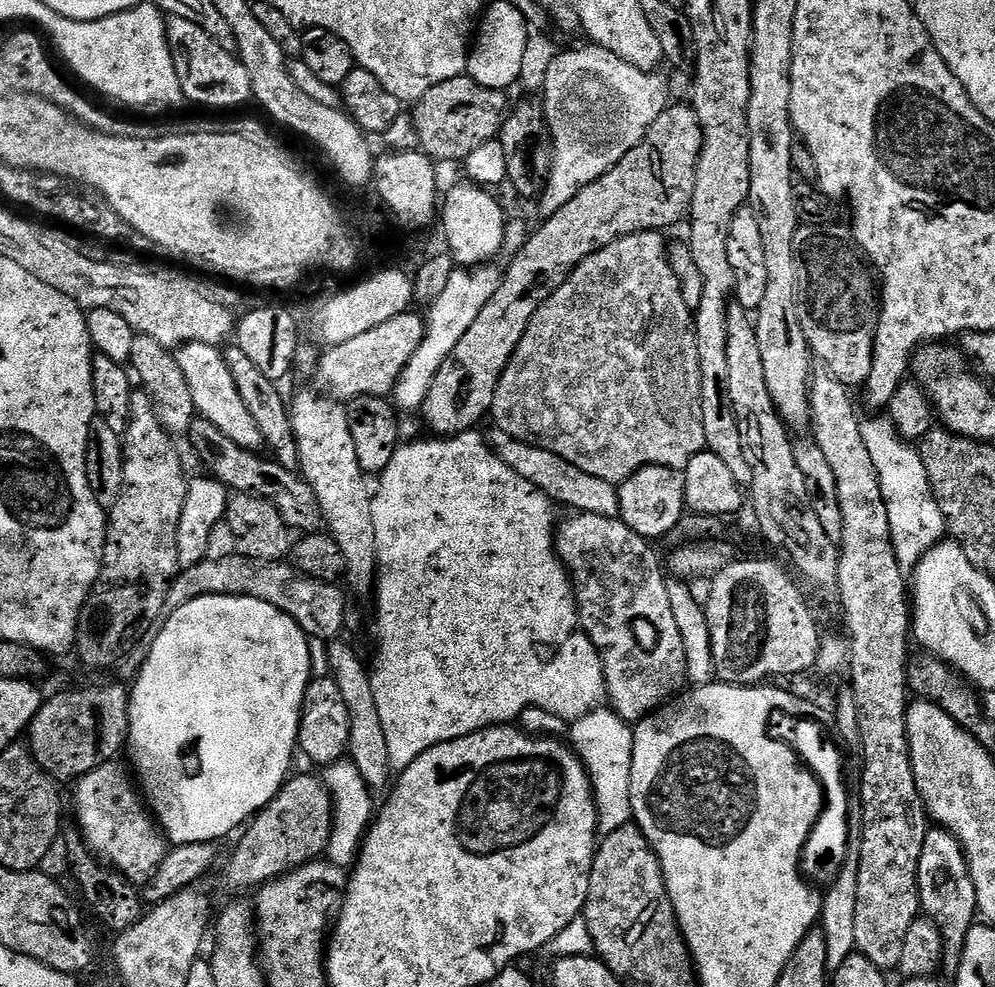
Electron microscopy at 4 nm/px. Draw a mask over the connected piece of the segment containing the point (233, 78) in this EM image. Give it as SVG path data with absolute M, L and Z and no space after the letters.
M173 16L167 21L168 42L175 58L180 85L185 99L212 108L232 108L251 101L252 79L246 66L233 51L226 50L210 37L200 25L182 17Z

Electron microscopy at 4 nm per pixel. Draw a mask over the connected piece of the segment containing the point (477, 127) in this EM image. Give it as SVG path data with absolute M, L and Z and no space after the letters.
M467 74L458 78L450 78L450 82L438 82L438 86L426 90L426 94L415 105L414 123L419 151L429 156L433 162L441 162L440 160L464 161L467 156L474 154L474 150L478 150L478 146L499 137L500 128L504 125L504 117L510 111L510 103L508 104L508 100L504 96L507 95L501 89L482 86L478 82L474 82Z

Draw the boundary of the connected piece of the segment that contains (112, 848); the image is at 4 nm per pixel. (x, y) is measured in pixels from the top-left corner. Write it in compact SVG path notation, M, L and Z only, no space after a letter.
M120 762L103 764L94 770L90 770L90 774L86 774L75 781L76 812L80 815L78 828L88 847L97 857L103 859L105 863L108 863L117 871L124 873L132 883L144 884L157 871L161 862L167 856L168 842L146 807L129 769L125 768L120 765Z

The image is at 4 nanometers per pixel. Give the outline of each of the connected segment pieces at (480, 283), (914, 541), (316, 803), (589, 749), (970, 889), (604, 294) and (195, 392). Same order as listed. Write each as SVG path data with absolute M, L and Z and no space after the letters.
M489 262L483 266L473 267L471 270L457 270L450 274L450 282L446 282L446 290L442 290L440 297L427 309L425 334L422 342L414 352L410 362L403 368L396 387L392 391L392 400L399 411L419 411L429 393L430 385L437 376L442 362L453 352L459 339L463 337L470 326L474 326L474 318L482 314L482 306L494 298L494 290L498 290L501 269L495 263Z
M887 415L877 416L880 416L877 420L865 419L860 429L866 450L870 450L870 458L874 461L876 477L882 486L886 514L890 514L890 534L896 557L901 568L911 570L919 565L930 549L945 539L944 515L932 493L919 451L900 435Z
M296 774L285 780L279 794L243 829L244 837L237 842L220 876L221 886L236 892L232 894L243 893L243 888L256 890L291 869L323 857L332 833L333 815L332 795L319 775Z
M608 708L593 709L571 723L571 747L582 760L591 778L595 798L597 831L608 835L632 820L630 802L630 767L633 765L633 729L619 715Z
M929 827L926 842L922 842L922 858L918 858L918 890L923 915L939 926L944 939L943 967L955 970L960 966L966 934L978 920L978 898L964 848L947 828Z
M635 232L629 236L622 237L621 240L610 242L605 248L599 248L598 251L591 252L591 254L589 254L587 258L569 274L563 286L558 290L554 290L552 297L536 311L534 318L530 322L530 326L526 330L526 334L522 338L522 342L516 347L516 353L513 354L512 360L506 366L504 373L500 375L498 390L494 394L494 402L492 403L490 416L491 419L496 419L495 427L499 429L499 431L510 434L515 440L521 440L527 444L533 444L539 448L550 450L554 454L558 454L566 462L578 466L578 470L586 470L586 474L594 474L594 478L602 478L606 482L610 482L617 486L626 478L630 478L630 474L634 474L639 468L645 468L651 464L654 466L666 466L667 468L683 470L690 462L690 458L694 458L694 454L705 451L704 427L702 426L702 402L700 401L700 395L702 394L702 378L700 377L700 359L698 358L698 338L696 337L694 312L693 309L686 306L678 278L674 278L674 270L670 270L668 244L662 237L663 235L661 235L660 232Z
M188 343L181 345L175 353L176 361L190 386L191 397L194 398L197 413L214 423L227 438L242 448L257 451L262 442L263 429L244 404L238 388L232 378L223 351L208 343Z

